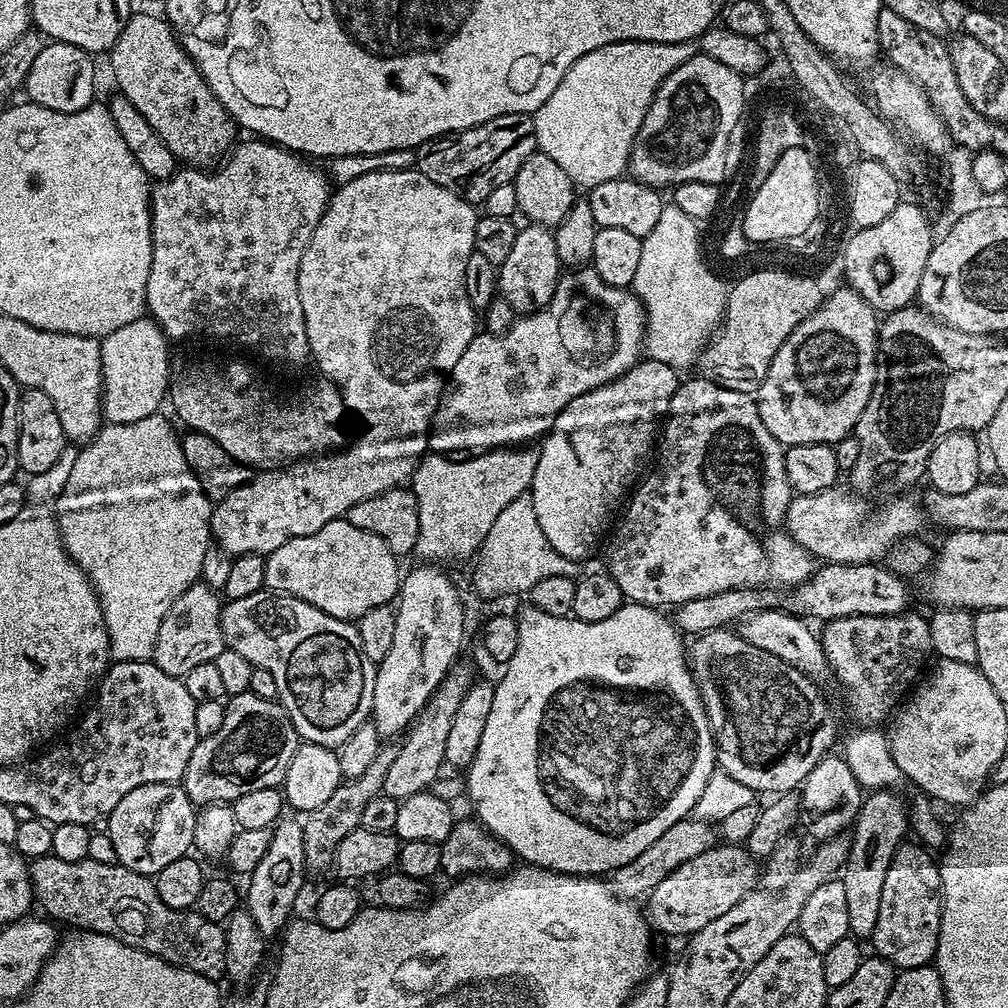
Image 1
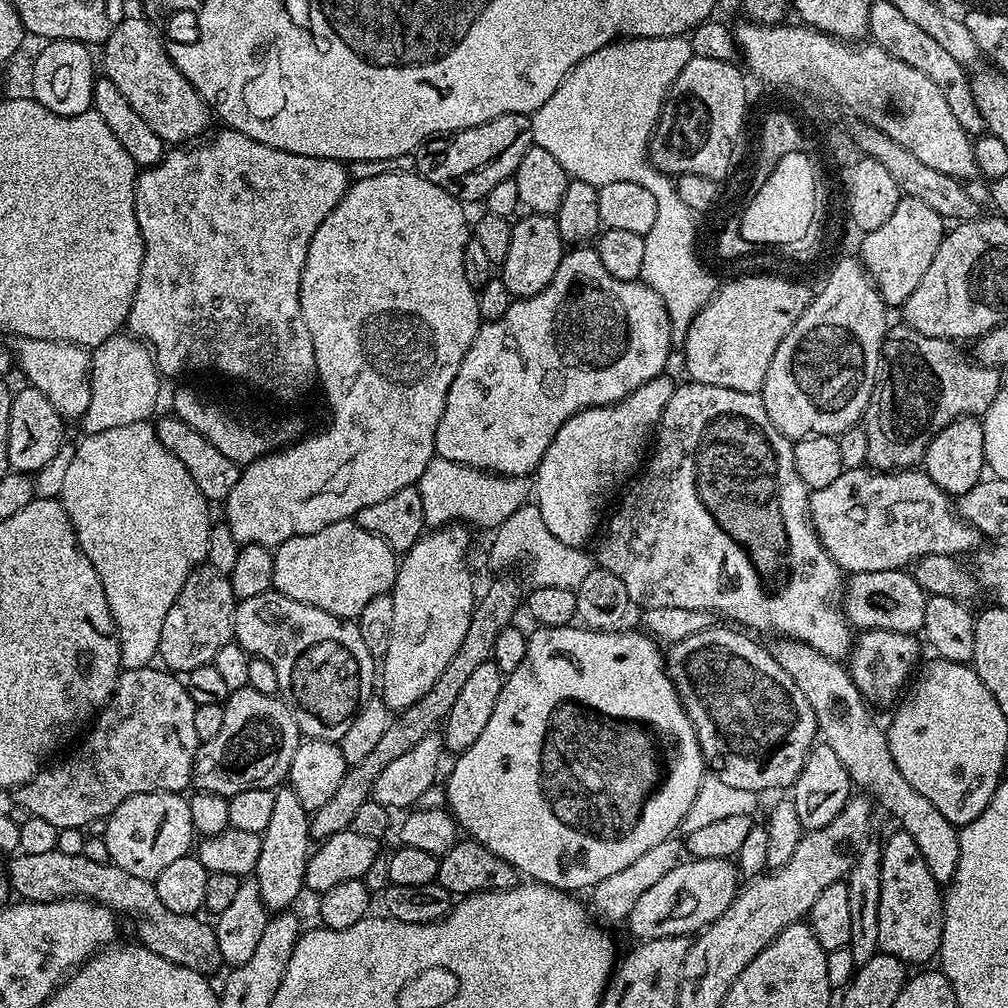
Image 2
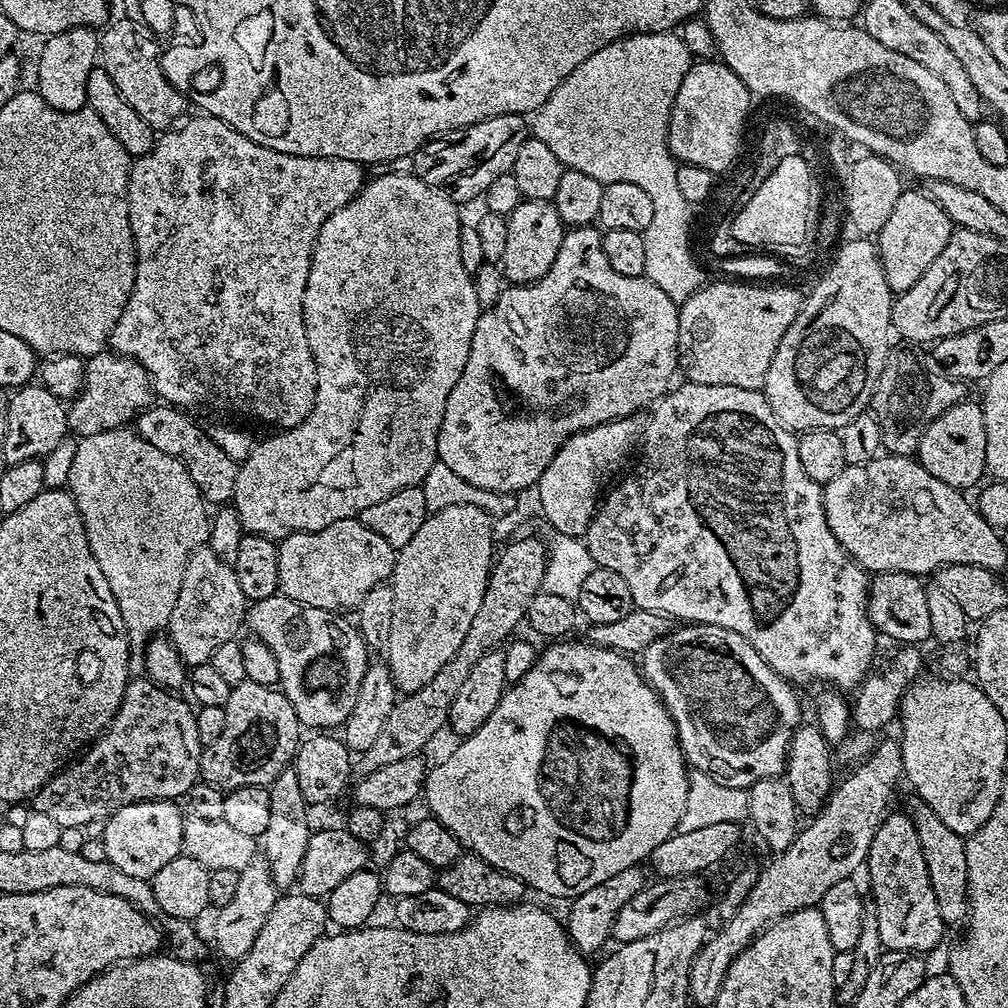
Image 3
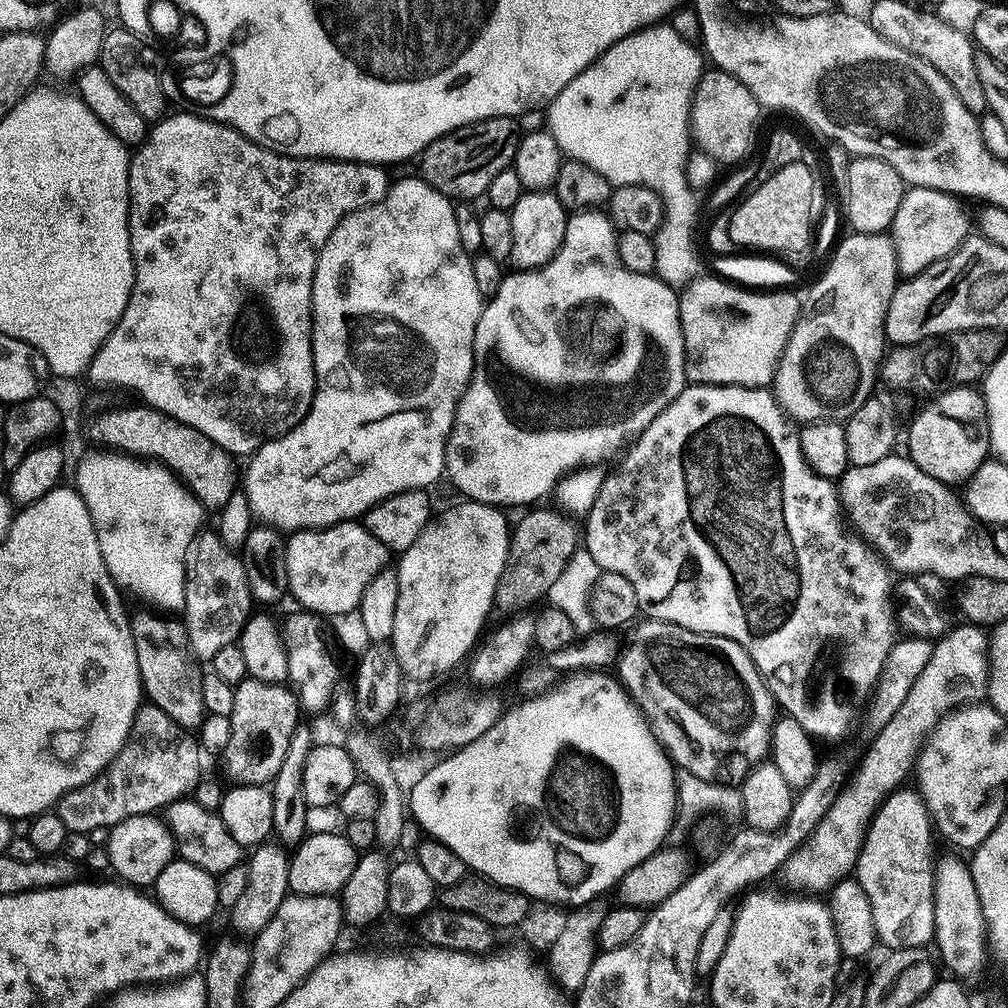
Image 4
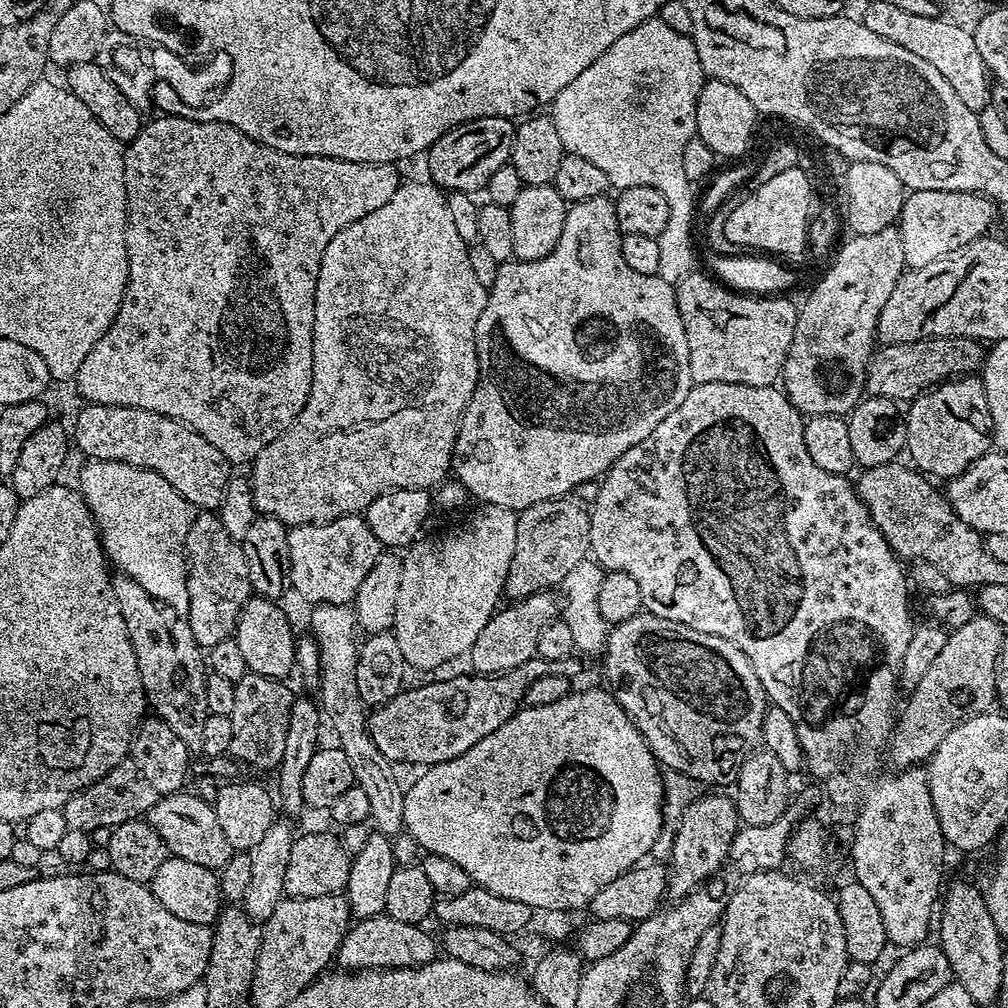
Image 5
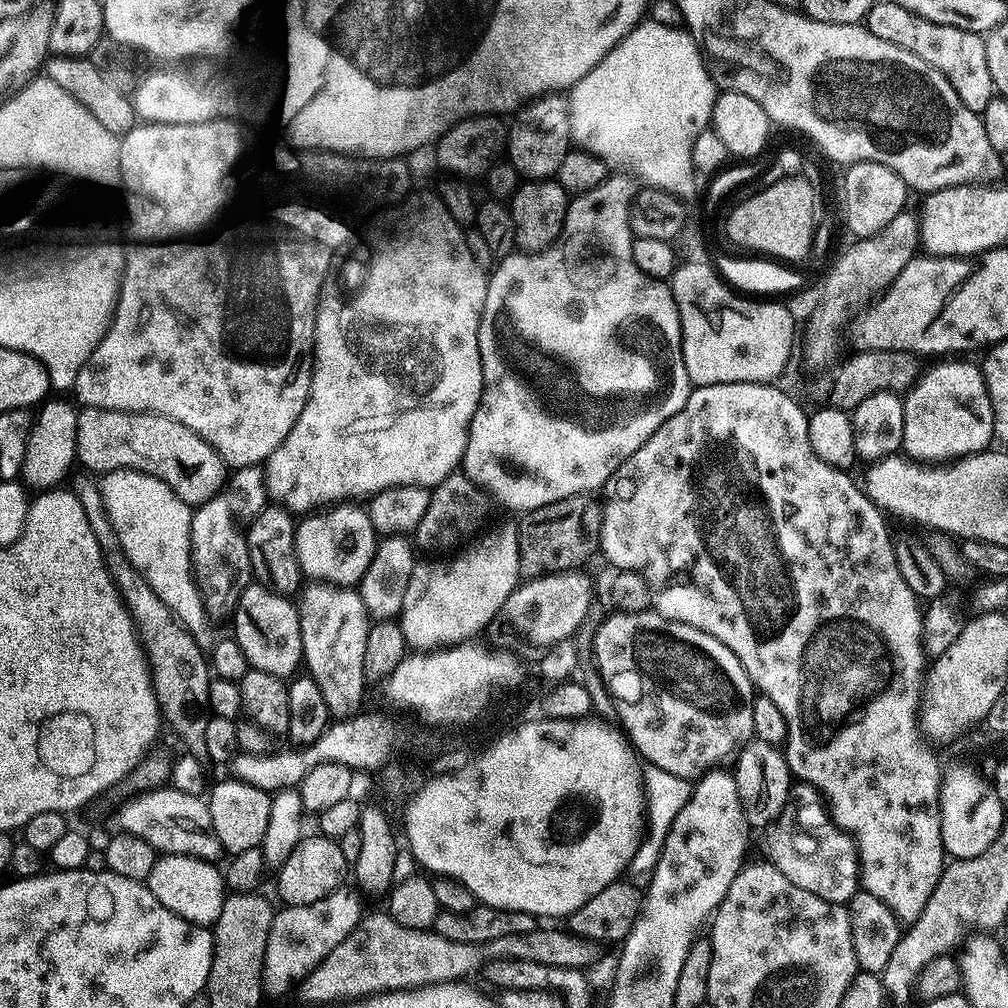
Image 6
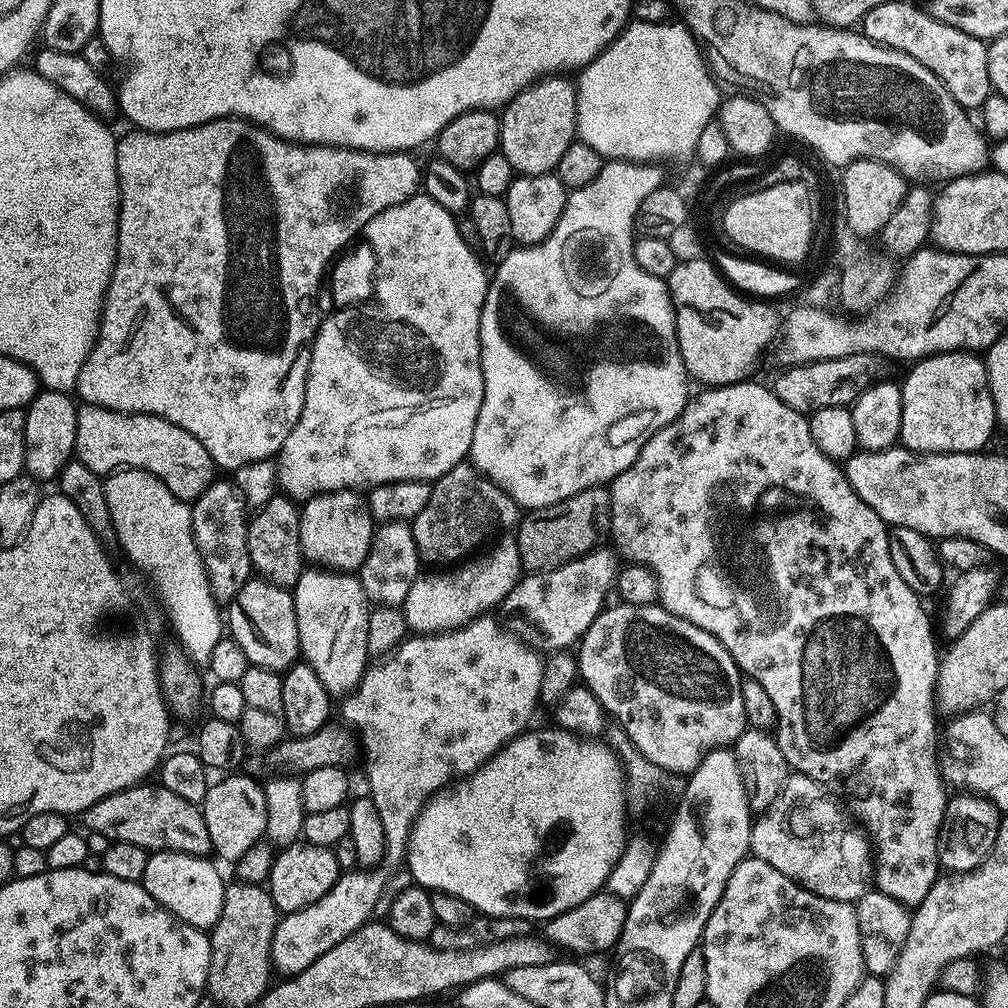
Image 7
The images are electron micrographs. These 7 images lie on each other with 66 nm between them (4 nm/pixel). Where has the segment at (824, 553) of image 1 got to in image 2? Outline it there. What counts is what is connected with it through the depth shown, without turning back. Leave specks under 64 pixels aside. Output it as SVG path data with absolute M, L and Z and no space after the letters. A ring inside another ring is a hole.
M863 466L844 471L830 486L811 490L808 494L808 510L812 529L818 534L824 549L845 573L870 570L907 569L926 554L946 554L963 557L963 552L975 553L981 547L980 531L961 520L948 493L943 492L928 477L928 473L916 468L881 472Z

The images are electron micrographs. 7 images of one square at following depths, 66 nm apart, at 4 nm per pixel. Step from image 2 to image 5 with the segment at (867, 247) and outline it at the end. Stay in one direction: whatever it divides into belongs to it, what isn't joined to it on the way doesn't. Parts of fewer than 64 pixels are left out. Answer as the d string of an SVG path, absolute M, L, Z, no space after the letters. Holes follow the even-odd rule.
M946 190L909 191L904 197L904 207L900 212L898 227L902 254L905 265L909 269L930 266L930 262L944 260L965 248L970 242L979 240L981 236L989 235L992 219L998 211L997 205L987 198L981 198L977 192L947 192Z

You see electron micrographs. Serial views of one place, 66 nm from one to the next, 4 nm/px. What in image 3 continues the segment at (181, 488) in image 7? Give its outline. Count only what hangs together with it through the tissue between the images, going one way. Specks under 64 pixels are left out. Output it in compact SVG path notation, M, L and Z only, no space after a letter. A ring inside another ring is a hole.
M160 402L135 418L134 430L146 438L150 446L158 446L162 454L170 454L170 458L178 458L178 462L186 466L186 474L194 478L194 486L198 486L205 502L212 506L227 505L234 494L234 482L238 482L237 461L232 460L230 454L226 454L226 450L215 444L207 431L203 427L200 429L188 416L191 415L187 411Z

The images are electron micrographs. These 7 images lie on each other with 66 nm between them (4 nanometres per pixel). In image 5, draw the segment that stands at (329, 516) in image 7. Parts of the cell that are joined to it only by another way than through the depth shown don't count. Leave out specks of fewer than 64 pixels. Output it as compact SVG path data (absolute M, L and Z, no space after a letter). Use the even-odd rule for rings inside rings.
M363 515L343 516L334 522L326 522L325 524L303 524L297 528L289 527L288 541L290 542L290 588L294 593L297 592L304 600L309 600L309 605L317 604L342 604L351 605L356 598L358 586L362 586L362 578L366 578L366 574L370 574L370 570L374 570L374 566L378 562L378 558L382 554L382 545L378 542L378 538L374 538L374 534L370 534L370 530L366 526Z

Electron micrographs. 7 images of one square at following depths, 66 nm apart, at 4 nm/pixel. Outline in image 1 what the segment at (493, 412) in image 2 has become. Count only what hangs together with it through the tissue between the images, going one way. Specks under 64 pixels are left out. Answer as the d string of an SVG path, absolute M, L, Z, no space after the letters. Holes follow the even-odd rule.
M590 266L565 271L554 290L554 298L550 298L546 307L516 318L505 333L481 331L472 339L470 346L466 346L462 358L458 358L458 366L454 366L454 370L448 376L440 398L440 405L432 419L432 427L428 433L429 449L436 454L472 454L477 450L524 446L529 442L539 441L547 436L548 431L552 428L552 423L558 418L558 414L562 414L562 410L566 410L566 406L570 406L570 402L574 402L574 398L578 398L598 386L606 386L611 380L618 379L622 374L629 372L635 364L640 363L644 352L645 323L644 308L635 292L628 288L615 288L602 282L602 278L598 278L598 274Z

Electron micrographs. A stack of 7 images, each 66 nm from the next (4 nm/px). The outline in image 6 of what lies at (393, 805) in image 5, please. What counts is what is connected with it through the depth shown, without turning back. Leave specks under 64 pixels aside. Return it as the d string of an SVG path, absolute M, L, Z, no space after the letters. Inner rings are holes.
M308 587L303 589L299 597L301 600L298 600L303 663L306 665L307 675L311 676L314 682L318 682L322 698L326 698L329 717L333 721L345 721L361 711L360 703L364 700L364 655L370 617L359 591L351 587Z

